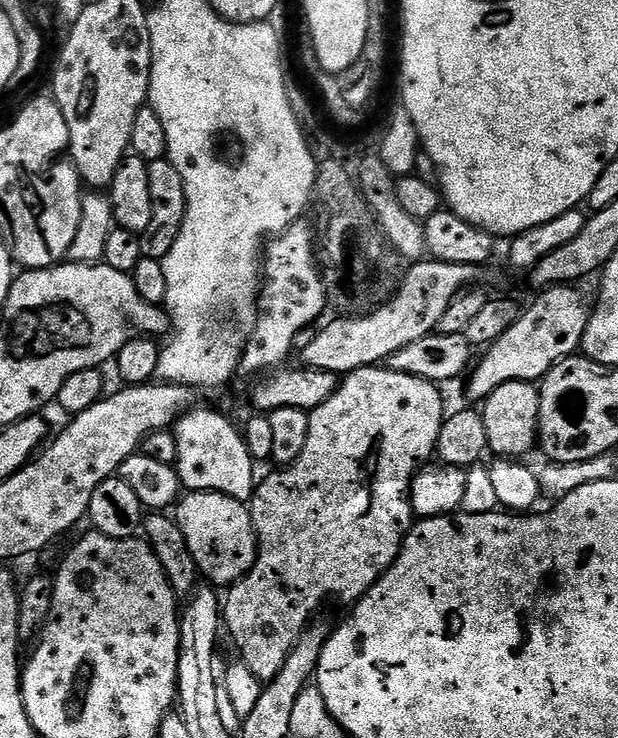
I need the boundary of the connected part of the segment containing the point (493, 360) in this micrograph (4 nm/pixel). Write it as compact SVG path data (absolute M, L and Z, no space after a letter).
M572 286L545 288L529 308L525 307L521 311L518 322L514 322L514 326L510 326L510 330L506 330L498 342L488 345L481 355L485 356L481 358L480 365L478 360L471 369L467 377L470 399L483 402L490 394L494 394L494 390L498 390L498 386L506 386L506 382L539 382L558 361L581 351L590 308L584 305L583 298L576 290Z

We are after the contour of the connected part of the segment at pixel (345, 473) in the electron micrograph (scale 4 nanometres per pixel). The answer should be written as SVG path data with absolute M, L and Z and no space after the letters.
M373 366L370 368L359 368L347 373L337 383L336 393L322 406L311 409L308 421L310 430L306 438L306 446L302 446L302 454L293 464L281 467L279 470L272 470L265 480L261 479L257 483L250 501L250 511L252 514L252 526L256 529L256 542L258 545L258 555L256 564L243 576L227 589L222 600L222 624L232 635L232 640L236 643L236 648L240 651L239 659L261 682L275 680L280 671L284 669L286 658L290 650L298 642L298 638L303 634L304 629L313 623L316 611L323 606L327 600L341 600L347 606L355 605L375 584L384 576L388 567L398 558L402 550L404 540L408 536L414 523L414 513L412 502L408 498L408 489L413 476L425 467L436 456L436 443L438 434L442 430L446 419L444 412L444 400L440 397L440 392L435 383L424 380L421 376L411 376L405 372L395 372L393 368L387 366Z

